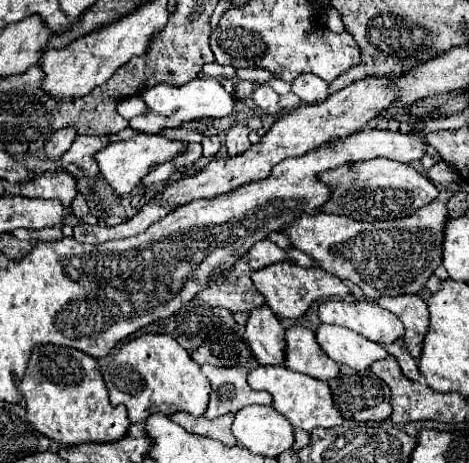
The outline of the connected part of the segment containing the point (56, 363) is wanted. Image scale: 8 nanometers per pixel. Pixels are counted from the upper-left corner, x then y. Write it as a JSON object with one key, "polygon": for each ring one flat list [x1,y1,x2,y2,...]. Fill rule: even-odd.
{"polygon":[[38,345,28,359,26,373,16,379,16,387,26,401,28,421,36,431,54,439,62,447,80,443,110,443,120,439,130,421,124,405,112,405,104,385,98,359,62,345]]}

